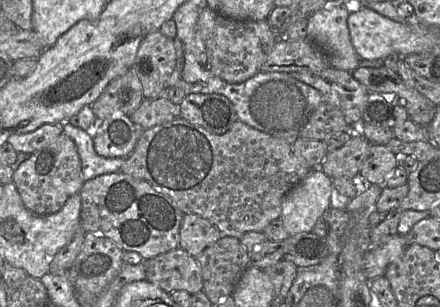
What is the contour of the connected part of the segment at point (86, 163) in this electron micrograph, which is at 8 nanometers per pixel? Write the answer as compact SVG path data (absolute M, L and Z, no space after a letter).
M63 123L63 134L70 137L76 147L81 161L81 176L83 182L95 178L99 175L109 173L120 173L125 158L106 158L98 155L94 149L93 137L85 130Z

